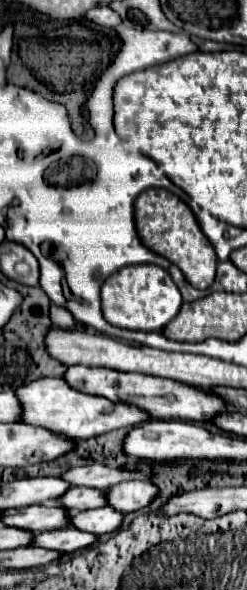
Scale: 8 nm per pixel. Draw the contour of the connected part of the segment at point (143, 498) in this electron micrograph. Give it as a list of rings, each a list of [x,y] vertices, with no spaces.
[[[124,482],[116,484],[108,490],[108,504],[120,512],[136,512],[146,508],[156,496],[160,488],[152,482]]]

